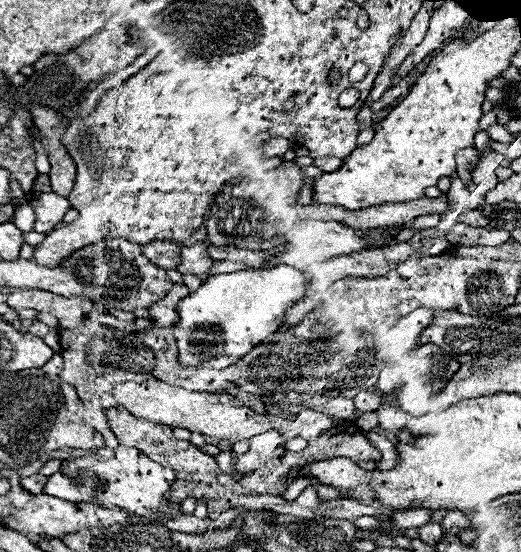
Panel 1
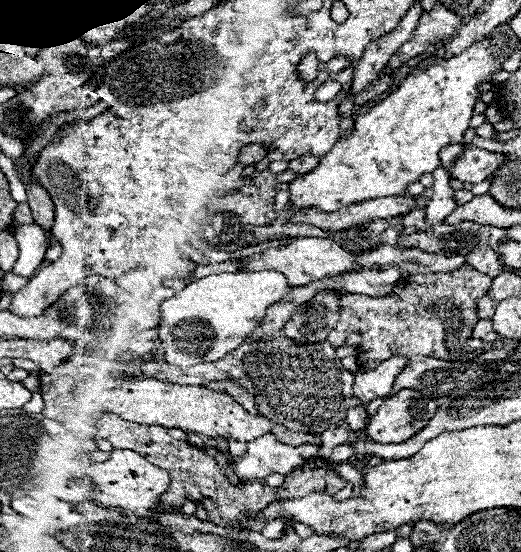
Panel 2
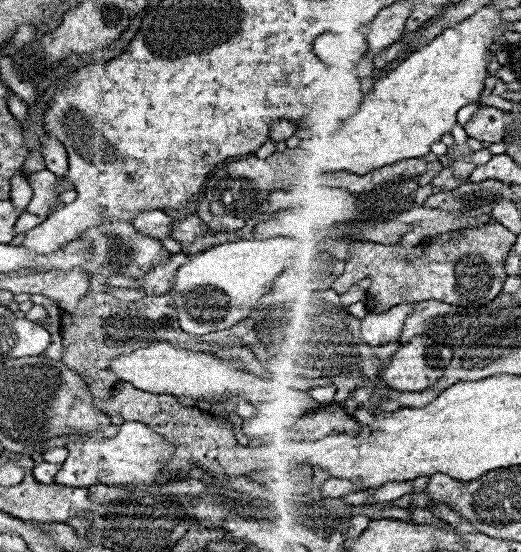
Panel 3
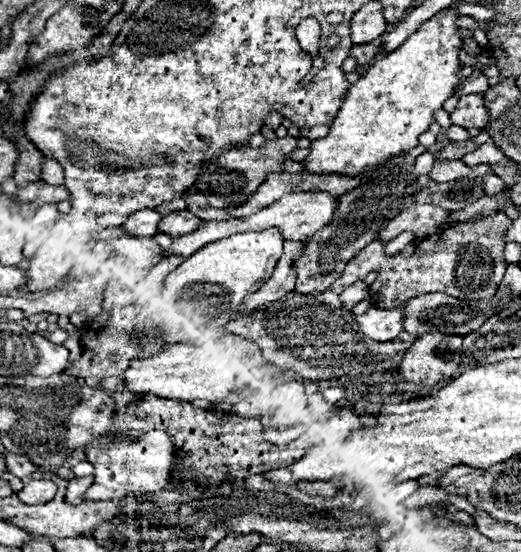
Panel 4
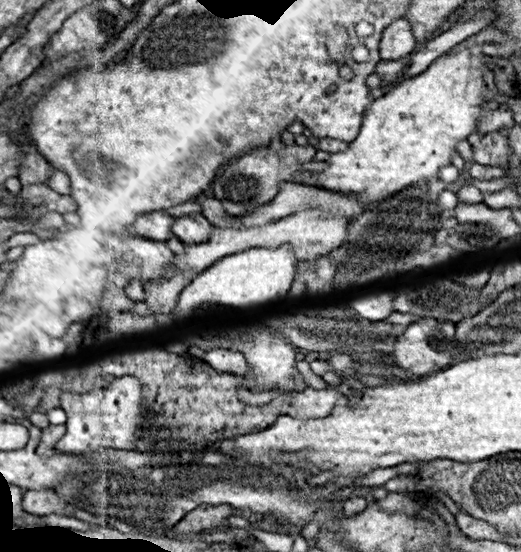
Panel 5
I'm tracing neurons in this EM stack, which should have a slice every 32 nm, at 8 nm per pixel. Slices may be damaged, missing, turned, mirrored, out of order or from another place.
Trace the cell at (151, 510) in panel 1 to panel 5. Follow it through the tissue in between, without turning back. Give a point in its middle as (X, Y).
(114, 419)

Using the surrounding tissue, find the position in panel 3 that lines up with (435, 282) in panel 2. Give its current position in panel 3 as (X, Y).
(462, 238)

